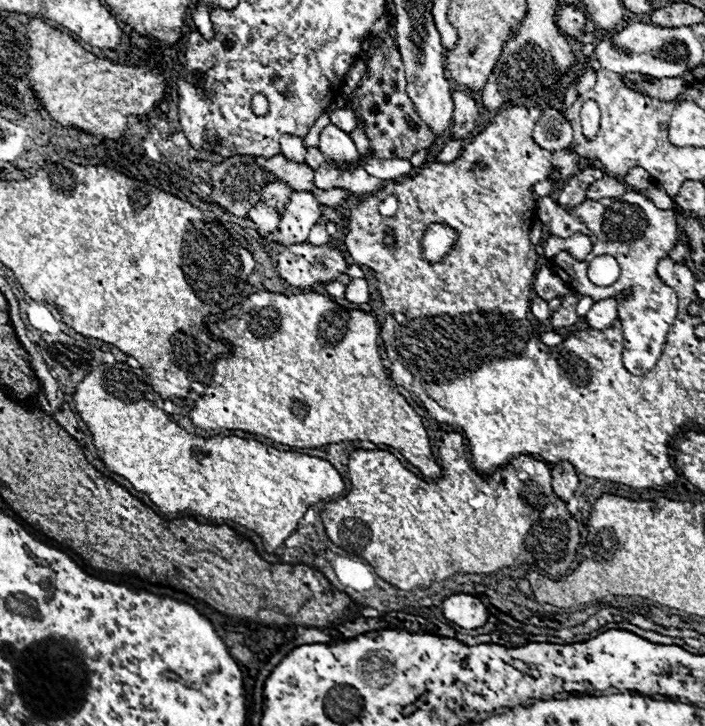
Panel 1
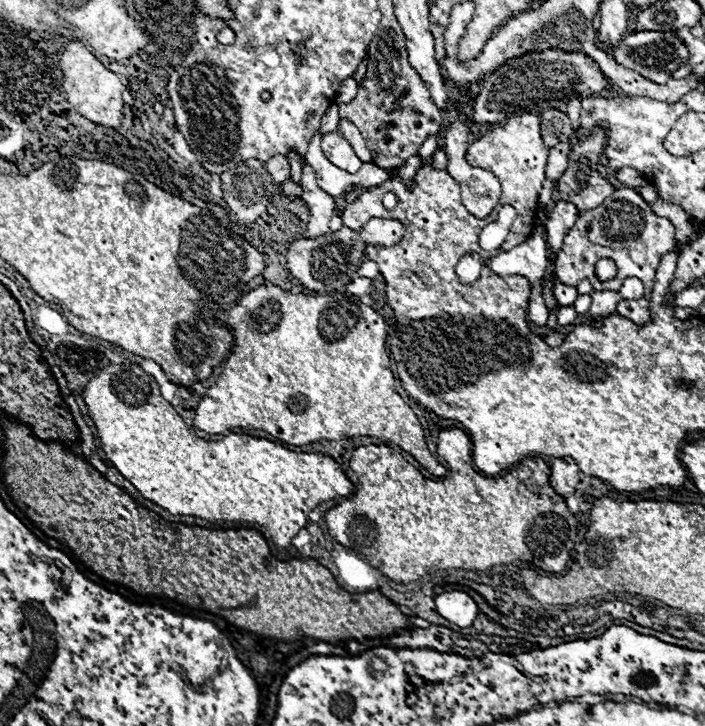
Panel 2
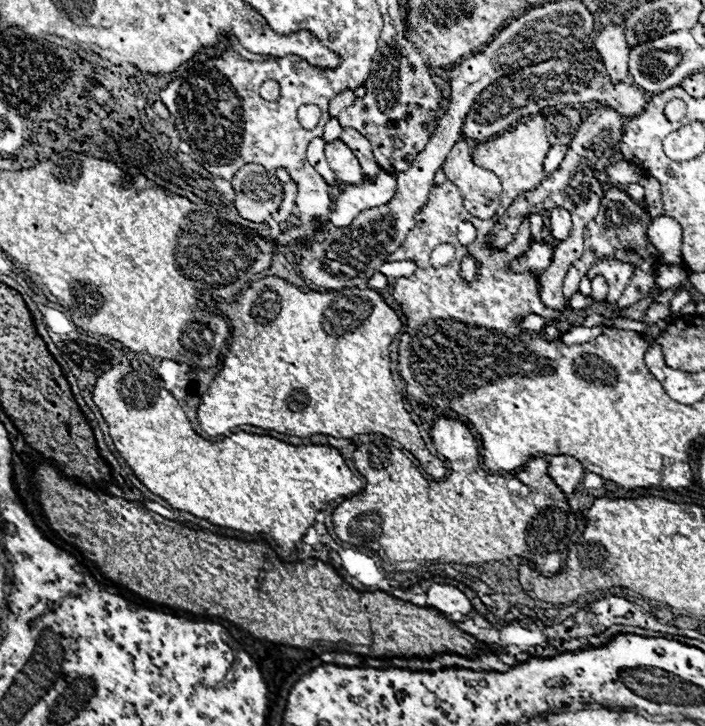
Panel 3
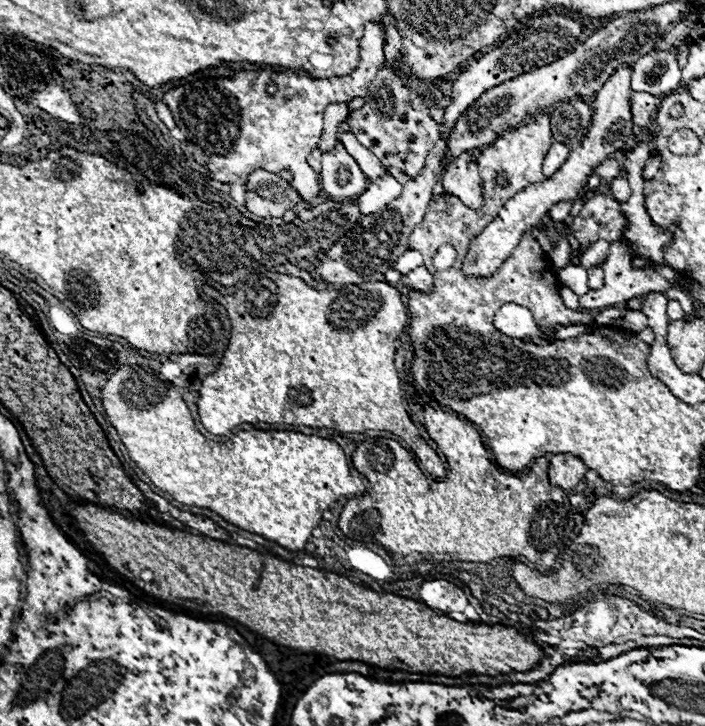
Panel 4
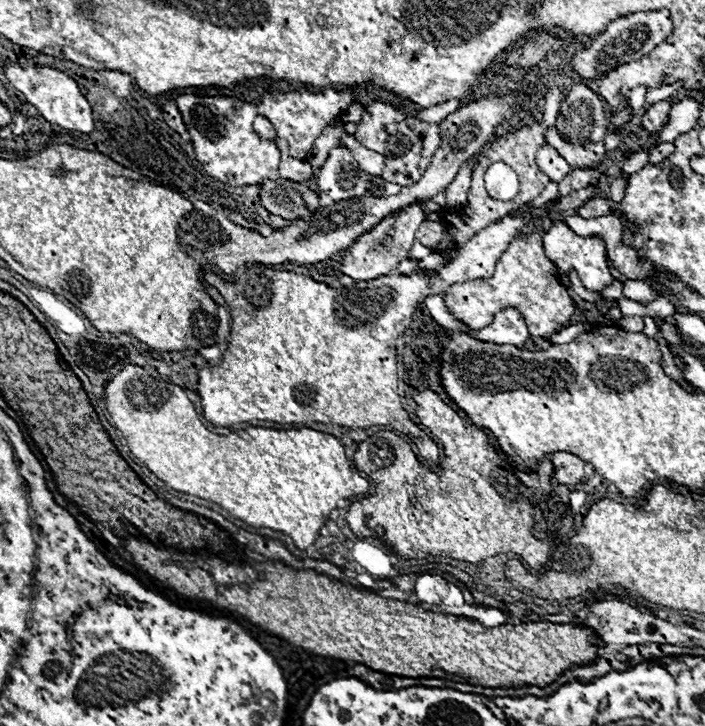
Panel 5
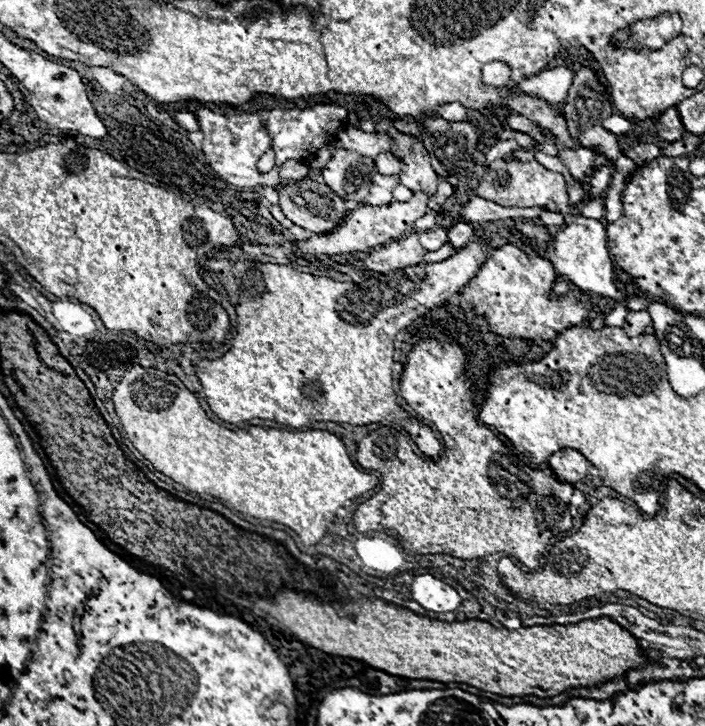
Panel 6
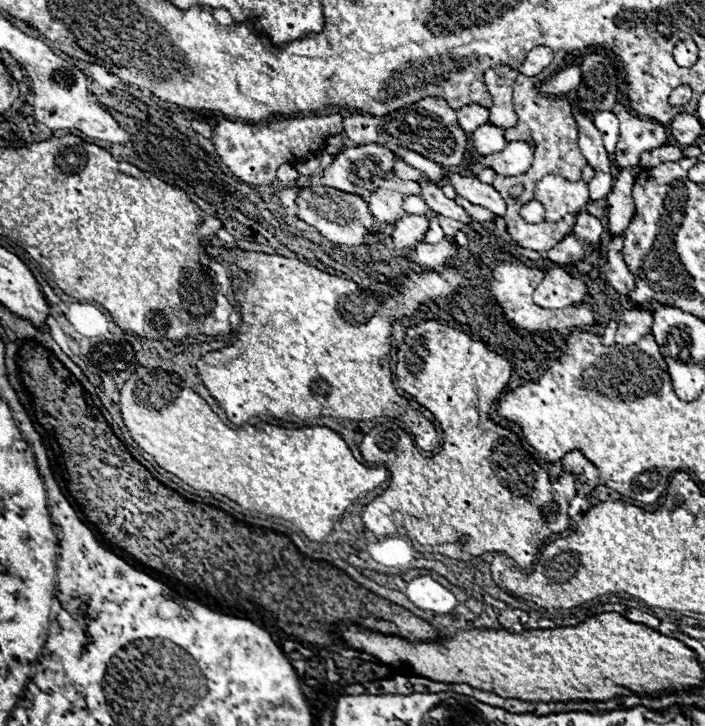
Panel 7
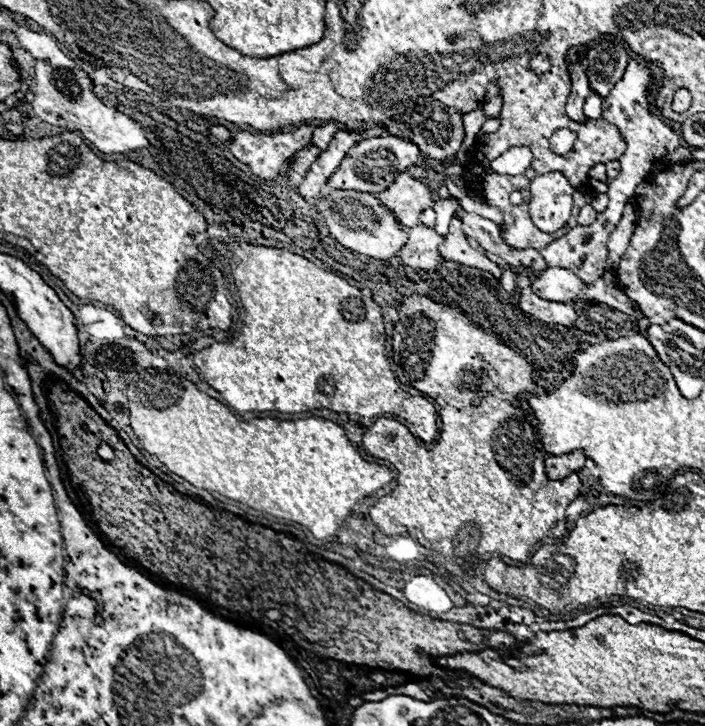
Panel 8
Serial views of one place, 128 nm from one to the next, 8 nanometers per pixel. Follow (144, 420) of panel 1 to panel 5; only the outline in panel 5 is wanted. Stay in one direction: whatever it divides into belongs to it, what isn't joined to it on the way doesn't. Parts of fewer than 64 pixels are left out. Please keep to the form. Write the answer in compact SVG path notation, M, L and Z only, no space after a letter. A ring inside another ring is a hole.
M128 364L124 370L120 370L118 376L108 382L104 400L116 428L126 438L132 454L140 458L160 480L164 480L178 492L220 504L232 516L244 520L250 526L280 530L288 534L300 550L316 542L320 528L326 524L338 500L362 496L370 490L370 482L362 478L358 470L352 470L348 466L344 446L338 438L310 428L275 430L253 426L243 430L243 437L234 431L226 436L216 434L202 424L194 404L188 400L186 392L180 386L152 378L140 366Z

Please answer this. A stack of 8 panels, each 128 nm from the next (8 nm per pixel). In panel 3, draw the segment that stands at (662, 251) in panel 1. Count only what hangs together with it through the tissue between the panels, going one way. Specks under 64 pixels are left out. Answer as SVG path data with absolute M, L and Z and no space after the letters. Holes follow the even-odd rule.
M612 188L604 194L602 202L600 202L600 210L598 214L584 226L584 254L578 262L574 262L564 278L562 284L562 294L566 300L572 298L572 294L578 292L578 282L580 278L586 274L586 270L594 264L596 258L602 256L612 256L616 260L622 262L630 262L636 266L634 278L630 280L630 284L626 286L622 298L620 298L620 306L622 308L632 308L634 304L638 304L642 298L648 298L650 292L654 290L654 278L650 276L650 270L654 264L658 264L656 258L656 248L646 244L646 228L650 224L648 214L644 212L642 206L638 206L634 200L630 200L630 196L626 196L622 190Z

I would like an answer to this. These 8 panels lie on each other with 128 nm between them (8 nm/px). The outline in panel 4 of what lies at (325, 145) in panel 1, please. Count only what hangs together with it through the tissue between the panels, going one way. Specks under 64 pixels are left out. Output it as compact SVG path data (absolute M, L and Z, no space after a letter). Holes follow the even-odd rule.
M338 144L334 150L322 154L320 184L328 196L340 200L360 196L370 186L370 180L364 176L346 148Z

